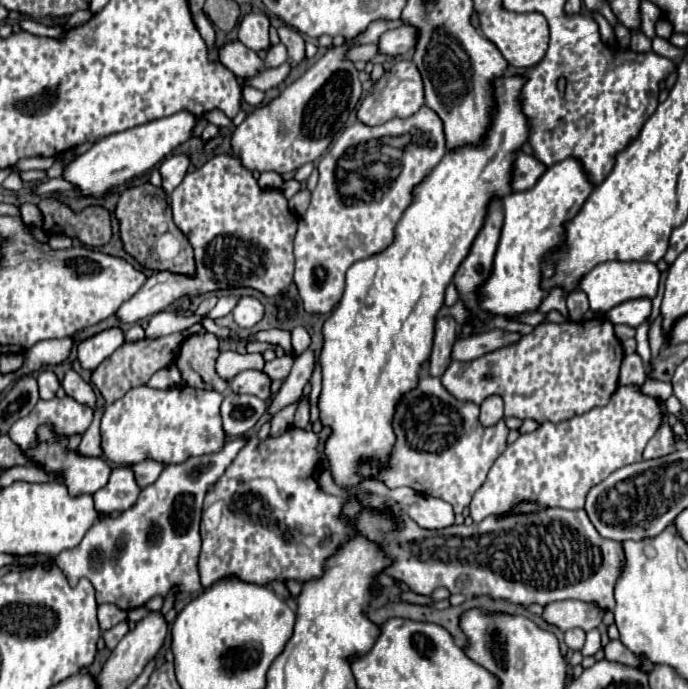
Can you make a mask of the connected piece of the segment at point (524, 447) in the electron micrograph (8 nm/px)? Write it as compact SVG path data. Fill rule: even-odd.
M619 386L609 404L593 408L563 422L543 422L539 430L521 434L495 460L485 484L471 500L471 518L481 522L487 516L507 512L519 500L537 500L541 506L577 510L585 506L589 488L601 484L617 468L643 460L649 438L663 422L659 400L637 392L635 386Z

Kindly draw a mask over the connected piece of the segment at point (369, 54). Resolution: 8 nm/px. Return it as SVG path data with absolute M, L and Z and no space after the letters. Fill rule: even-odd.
M363 44L363 46L353 46L349 52L347 52L347 58L349 60L363 60L363 62L369 62L371 58L375 58L379 52L377 52L377 44Z

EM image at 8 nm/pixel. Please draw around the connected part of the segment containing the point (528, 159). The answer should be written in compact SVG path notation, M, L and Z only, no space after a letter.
M517 152L511 168L511 188L515 192L529 190L543 172L545 172L545 166L539 160L535 160L525 152Z

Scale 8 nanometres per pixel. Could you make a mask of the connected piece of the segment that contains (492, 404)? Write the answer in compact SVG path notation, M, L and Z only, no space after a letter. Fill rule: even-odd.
M489 396L483 404L481 404L481 424L483 426L493 426L503 418L503 400L501 396Z

